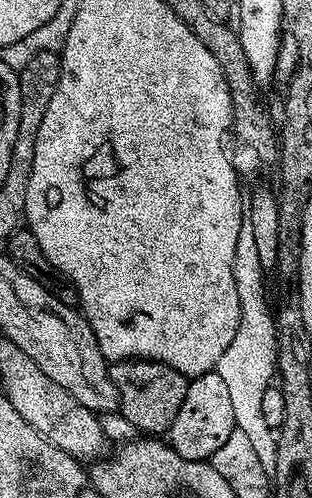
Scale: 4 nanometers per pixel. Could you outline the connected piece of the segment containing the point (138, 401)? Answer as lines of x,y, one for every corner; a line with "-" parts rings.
116,361
109,366
110,379
118,392
117,412
134,429
139,429
142,435
169,434
172,423
176,419
176,411
180,411
180,403
184,403
184,395
188,395
190,381
180,371
168,367
163,361

